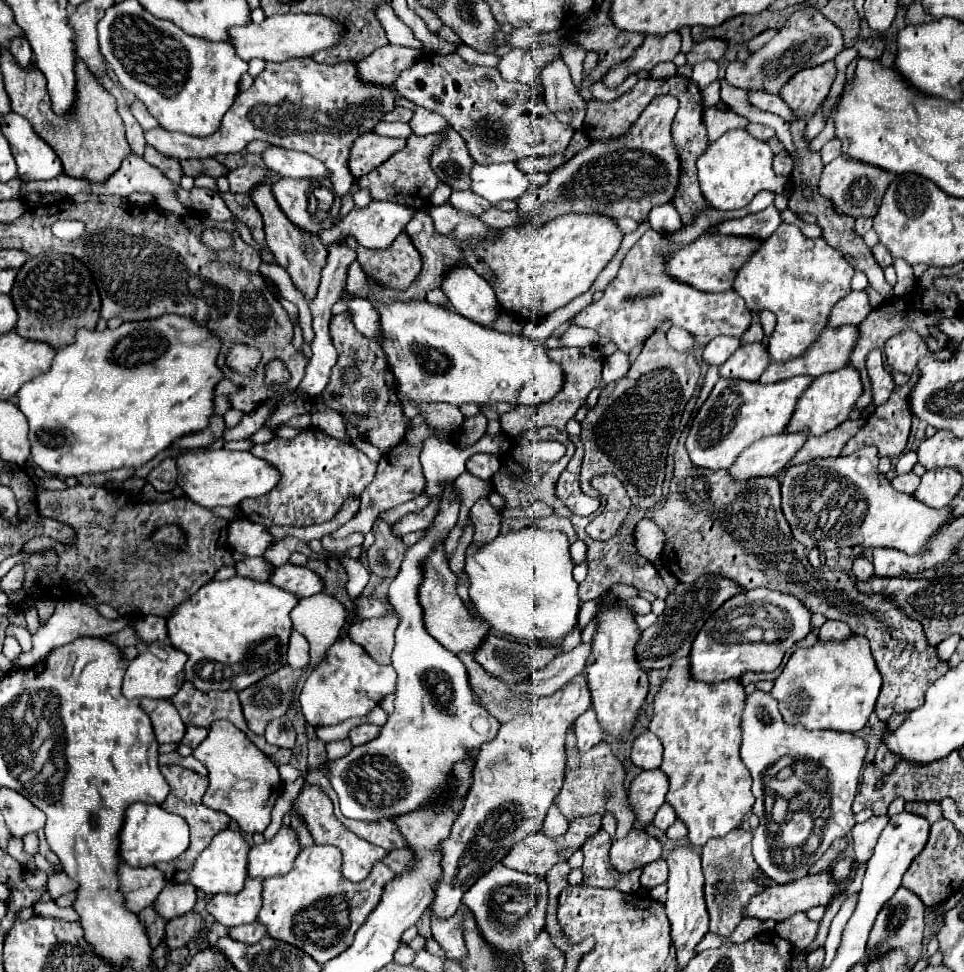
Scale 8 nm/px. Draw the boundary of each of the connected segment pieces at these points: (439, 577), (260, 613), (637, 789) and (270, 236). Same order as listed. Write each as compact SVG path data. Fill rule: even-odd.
M437 546L425 562L425 578L423 578L423 584L419 588L419 604L423 608L425 628L449 652L453 652L453 654L459 654L459 652L475 654L479 650L481 642L485 642L485 638L489 636L489 624L471 618L471 614L463 606L461 598L457 596L455 588L457 588L457 576L449 570L443 546Z
M243 576L205 584L167 618L171 644L189 656L185 678L203 692L227 688L239 692L283 668L293 632L289 614L297 602L299 598L283 588Z
M661 768L655 770L643 770L637 774L637 778L631 782L629 788L629 804L635 810L635 826L645 828L651 824L655 812L665 802L667 796L667 776L663 776Z
M263 184L263 188L255 188L255 192L249 192L251 200L255 200L255 206L259 208L261 216L263 216L263 224L265 224L265 234L267 234L267 246L273 252L277 264L281 264L289 274L293 284L305 292L307 298L313 298L319 286L319 276L321 270L325 266L325 258L327 258L327 248L321 244L321 240L315 234L303 232L299 226L291 224L291 220L287 220L287 216L283 214L283 210L279 208L279 204L275 202L273 194L271 194L271 184Z

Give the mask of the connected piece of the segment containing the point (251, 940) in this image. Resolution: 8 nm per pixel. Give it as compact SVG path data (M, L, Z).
M251 922L251 924L245 924L245 926L231 928L229 936L239 940L239 942L245 942L245 944L255 944L263 936L267 936L267 928L263 928L263 924L259 924L259 922Z

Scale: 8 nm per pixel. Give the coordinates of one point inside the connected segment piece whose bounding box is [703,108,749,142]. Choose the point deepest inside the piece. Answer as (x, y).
(717, 123)

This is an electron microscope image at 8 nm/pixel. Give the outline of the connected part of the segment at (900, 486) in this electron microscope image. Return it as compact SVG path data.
M909 472L909 474L901 474L901 476L897 476L891 484L893 484L893 488L895 490L899 490L899 492L905 492L905 494L913 494L915 492L915 488L919 486L919 476L915 476L913 472Z

